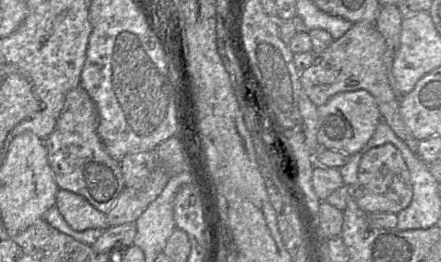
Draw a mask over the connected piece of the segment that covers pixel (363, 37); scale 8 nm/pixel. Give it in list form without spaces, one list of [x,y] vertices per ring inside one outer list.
[[[355,23],[323,52],[314,54],[313,63],[300,73],[299,82],[304,93],[317,107],[325,104],[339,92],[366,90],[374,97],[381,118],[398,138],[416,152],[419,141],[413,137],[400,115],[400,96],[389,84],[387,69],[383,62],[385,50],[385,40],[373,23]]]

